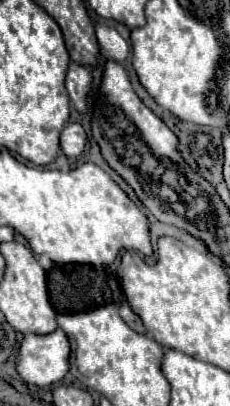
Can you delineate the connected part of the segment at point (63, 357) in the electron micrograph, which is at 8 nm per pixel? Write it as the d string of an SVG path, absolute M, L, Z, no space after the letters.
M61 329L47 335L23 335L17 355L17 373L25 383L47 387L69 371L69 341Z

